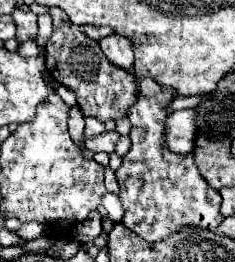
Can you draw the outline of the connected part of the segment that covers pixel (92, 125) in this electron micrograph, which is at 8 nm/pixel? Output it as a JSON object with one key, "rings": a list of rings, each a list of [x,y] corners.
{"rings":[[[87,118],[85,120],[87,126],[85,126],[85,132],[83,132],[83,142],[89,138],[89,136],[99,136],[101,132],[105,132],[105,126],[101,122],[97,122],[95,118]]]}

